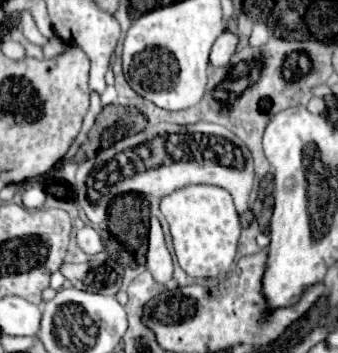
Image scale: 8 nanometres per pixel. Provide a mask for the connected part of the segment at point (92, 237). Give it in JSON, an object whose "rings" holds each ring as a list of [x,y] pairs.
{"rings":[[[83,226],[81,230],[77,230],[77,244],[85,254],[103,252],[103,240],[93,226]]]}

